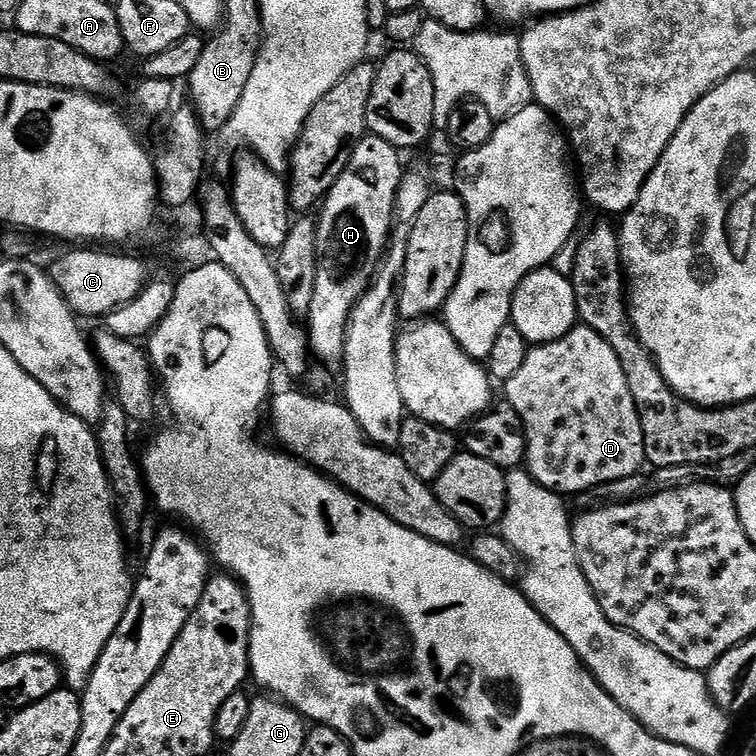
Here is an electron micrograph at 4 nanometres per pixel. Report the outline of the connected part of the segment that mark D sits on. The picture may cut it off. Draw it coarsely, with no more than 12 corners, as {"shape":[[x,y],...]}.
{"shape":[[577,326],[503,385],[568,498],[645,467],[618,358]]}

